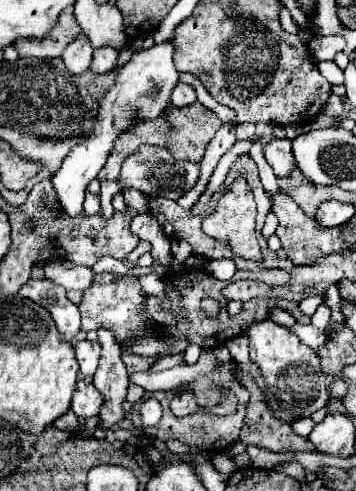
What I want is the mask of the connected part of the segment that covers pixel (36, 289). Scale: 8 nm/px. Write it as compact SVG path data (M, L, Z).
M46 278L28 280L20 288L18 296L44 306L52 314L52 318L54 318L58 330L64 334L64 338L70 344L76 344L76 334L80 332L80 312L78 312L78 306L66 298L66 290L62 286L56 286L56 284L48 282Z

